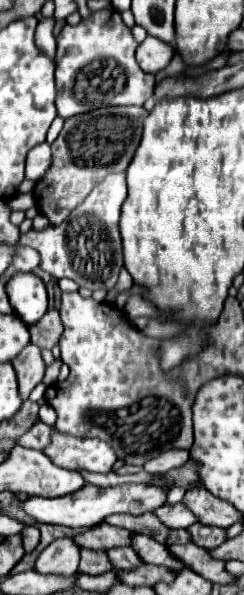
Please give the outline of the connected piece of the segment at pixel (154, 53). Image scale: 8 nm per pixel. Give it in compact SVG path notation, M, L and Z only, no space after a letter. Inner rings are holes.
M150 35L136 49L136 61L146 73L162 71L172 57L174 57L174 47Z

